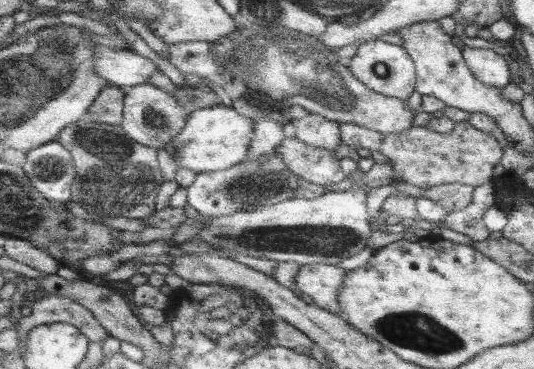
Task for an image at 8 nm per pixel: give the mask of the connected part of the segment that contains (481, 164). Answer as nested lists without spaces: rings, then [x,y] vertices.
[[[341,122],[343,141],[357,151],[358,148],[379,151],[390,159],[390,165],[394,168],[392,178],[396,182],[410,183],[422,190],[446,183],[463,183],[472,185],[473,188],[492,182],[494,167],[498,165],[507,144],[496,139],[493,135],[480,131],[470,125],[470,122],[456,122],[452,132],[438,133],[426,126],[412,126],[410,129],[398,133],[380,133],[378,130],[368,129],[366,126],[355,123]]]

